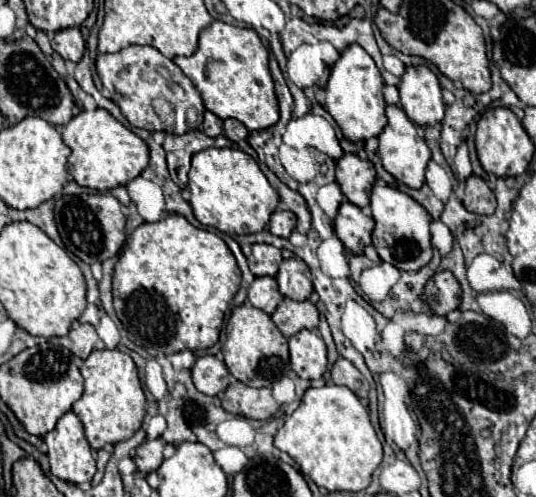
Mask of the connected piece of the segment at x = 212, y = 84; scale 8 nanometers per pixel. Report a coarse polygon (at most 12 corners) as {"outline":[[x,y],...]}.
{"outline":[[213,21],[173,61],[205,107],[249,131],[279,121],[269,53]]}

